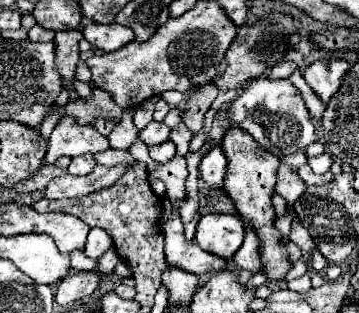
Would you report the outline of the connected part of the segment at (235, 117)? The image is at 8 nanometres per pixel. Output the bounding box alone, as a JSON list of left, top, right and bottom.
[229,79,317,157]

